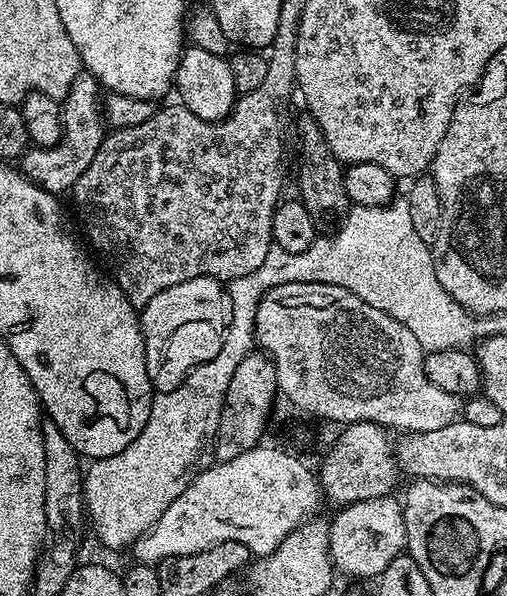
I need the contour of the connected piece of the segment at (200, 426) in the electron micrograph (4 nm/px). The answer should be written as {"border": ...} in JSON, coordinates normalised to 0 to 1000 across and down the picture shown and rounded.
{"border":[[[775,334],[761,344],[746,347],[714,347],[712,344],[694,344],[686,357],[679,362],[679,369],[669,372],[665,388],[657,398],[625,396],[623,406],[604,421],[594,424],[574,424],[572,421],[556,421],[556,414],[538,409],[533,421],[525,421],[525,435],[511,445],[509,455],[493,455],[493,461],[477,461],[469,468],[448,473],[446,483],[454,495],[454,507],[460,510],[460,532],[452,544],[452,552],[444,557],[442,574],[430,596],[389,614],[387,619],[373,622],[365,639],[343,656],[333,659],[308,659],[300,668],[300,681],[296,683],[296,696],[288,703],[288,716],[280,716],[280,723],[272,723],[272,737],[264,737],[264,743],[256,743],[256,750],[249,750],[241,757],[233,757],[233,763],[217,763],[215,767],[191,767],[164,789],[164,826],[166,826],[166,852],[172,866],[178,869],[178,881],[189,886],[189,901],[213,921],[245,921],[268,913],[268,908],[288,891],[296,891],[296,884],[304,884],[304,878],[312,878],[312,871],[320,871],[320,864],[327,857],[327,851],[335,851],[335,844],[343,844],[343,837],[351,837],[351,831],[359,831],[359,824],[367,824],[367,817],[375,809],[394,795],[400,787],[408,787],[420,779],[422,762],[426,757],[426,725],[434,715],[434,691],[442,686],[442,664],[454,649],[454,634],[462,631],[462,622],[469,622],[469,616],[477,609],[477,602],[485,602],[485,596],[499,591],[505,579],[505,523],[515,502],[525,492],[540,482],[556,482],[560,475],[643,475],[645,478],[665,478],[682,488],[690,488],[698,495],[706,495],[706,502],[714,502],[722,508],[730,508],[730,515],[746,515],[746,522],[761,522],[761,529],[769,529],[769,535],[785,535],[785,542],[793,542],[793,549],[807,552],[821,574],[834,582],[838,594],[856,589],[872,589],[874,586],[897,586],[901,582],[923,582],[933,576],[945,574],[949,569],[964,564],[966,552],[953,545],[953,537],[941,535],[921,518],[895,503],[893,498],[872,482],[872,475],[864,475],[864,461],[856,455],[856,424],[840,409],[832,408],[832,401],[824,401],[824,388],[817,388],[817,374],[809,367],[809,347],[803,336]]]}

